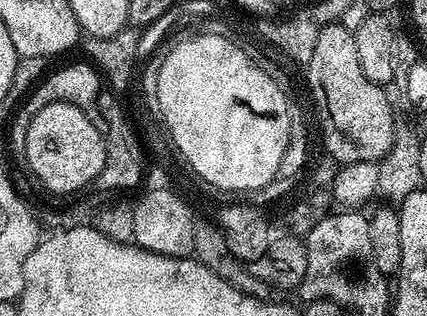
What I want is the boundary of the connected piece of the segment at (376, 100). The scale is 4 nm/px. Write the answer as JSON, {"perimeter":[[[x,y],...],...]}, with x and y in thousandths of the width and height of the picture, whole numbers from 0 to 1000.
{"perimeter":[[[792,70],[768,73],[747,89],[733,177],[717,209],[721,228],[717,275],[735,288],[742,339],[754,326],[768,326],[768,339],[759,339],[759,354],[747,361],[768,364],[768,437],[754,446],[756,475],[787,478],[785,513],[796,522],[838,509],[876,516],[897,503],[918,468],[918,449],[927,443],[932,424],[932,399],[927,402],[927,377],[918,367],[918,326],[899,291],[906,285],[892,266],[867,256],[848,231],[848,212],[838,206],[838,142],[831,108],[817,89],[813,98],[806,82],[803,70]]]}

